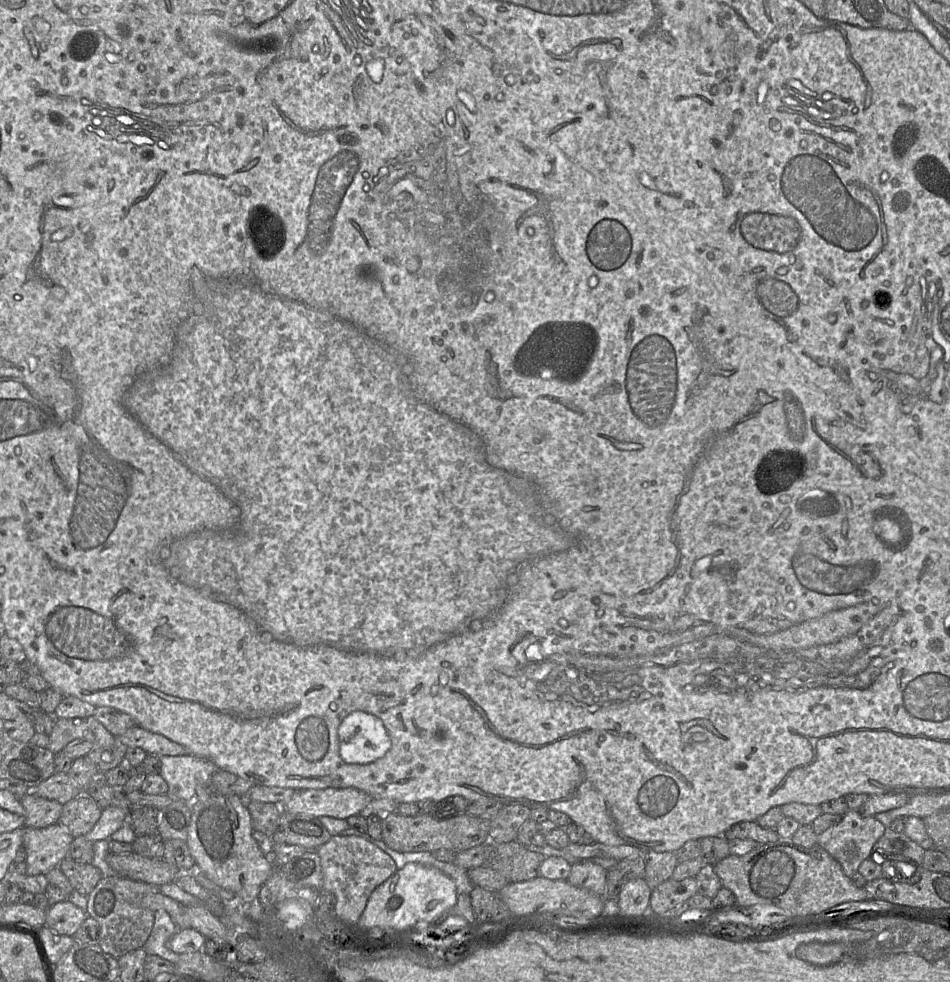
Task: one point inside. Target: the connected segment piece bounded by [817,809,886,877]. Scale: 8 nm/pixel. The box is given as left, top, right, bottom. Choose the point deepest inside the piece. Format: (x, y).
(849, 842)

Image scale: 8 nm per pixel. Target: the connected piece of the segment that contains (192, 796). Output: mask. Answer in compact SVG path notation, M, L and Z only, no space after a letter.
M190 754L159 757L160 775L168 784L167 795L174 800L191 803L196 799L196 786L212 787L212 775L219 770L209 760Z

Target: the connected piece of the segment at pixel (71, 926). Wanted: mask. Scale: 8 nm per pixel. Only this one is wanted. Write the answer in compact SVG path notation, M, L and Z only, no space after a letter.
M66 899L49 906L45 926L60 935L74 936L87 917L84 910Z

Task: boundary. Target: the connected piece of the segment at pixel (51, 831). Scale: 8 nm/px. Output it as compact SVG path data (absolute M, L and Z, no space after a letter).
M60 823L44 828L23 826L26 874L42 877L68 856L74 836Z

